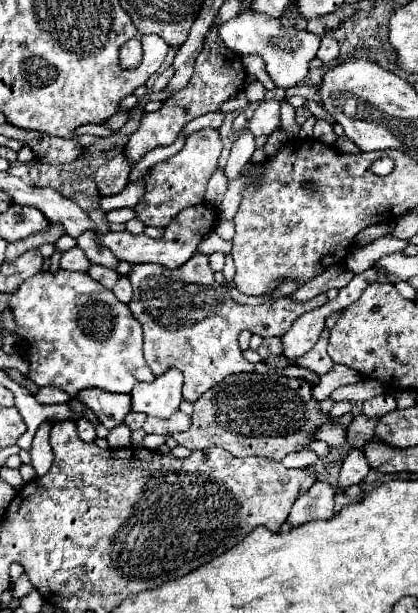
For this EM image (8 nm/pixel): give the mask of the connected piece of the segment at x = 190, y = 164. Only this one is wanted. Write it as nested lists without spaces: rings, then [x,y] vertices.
[[[205,127],[201,131],[191,133],[177,155],[173,155],[167,161],[155,163],[151,171],[145,175],[145,195],[133,207],[135,217],[145,225],[163,229],[179,215],[181,209],[203,203],[207,181],[217,169],[217,159],[221,155],[221,149],[223,149],[223,143],[221,143],[219,131],[215,131],[213,127]]]

